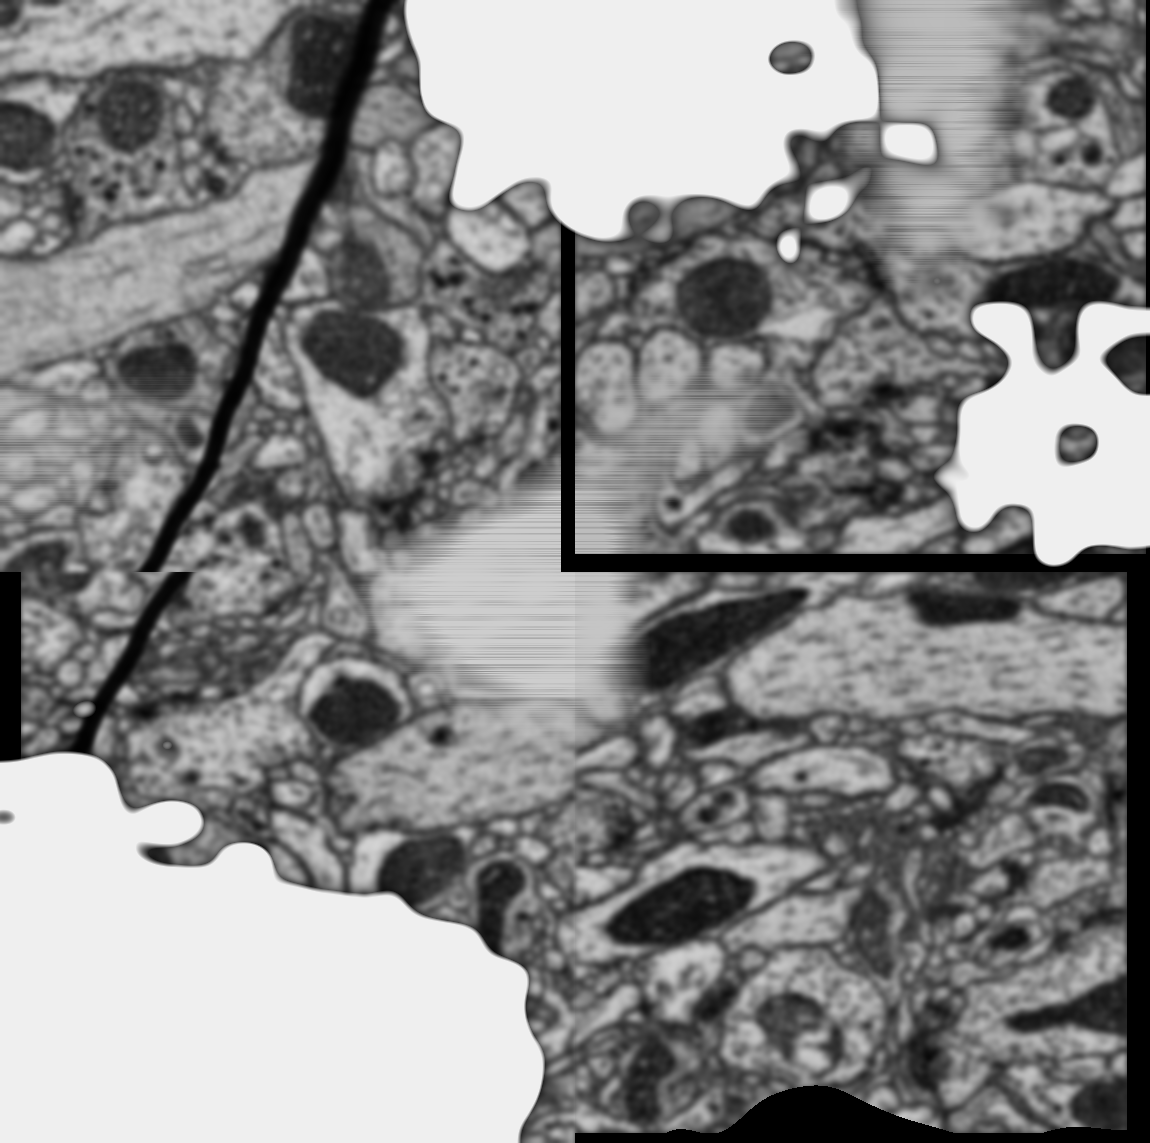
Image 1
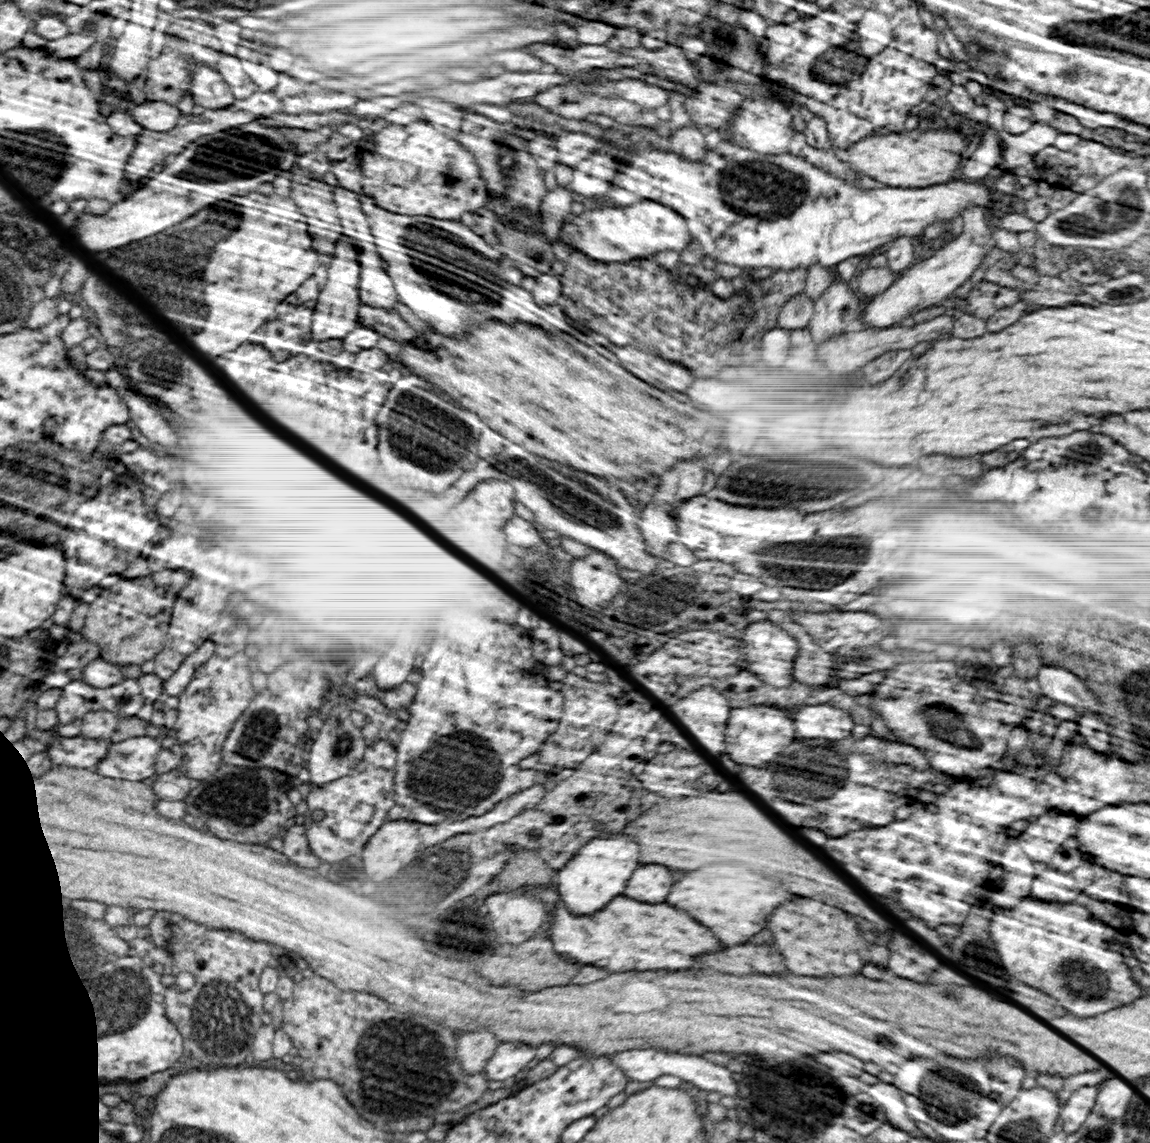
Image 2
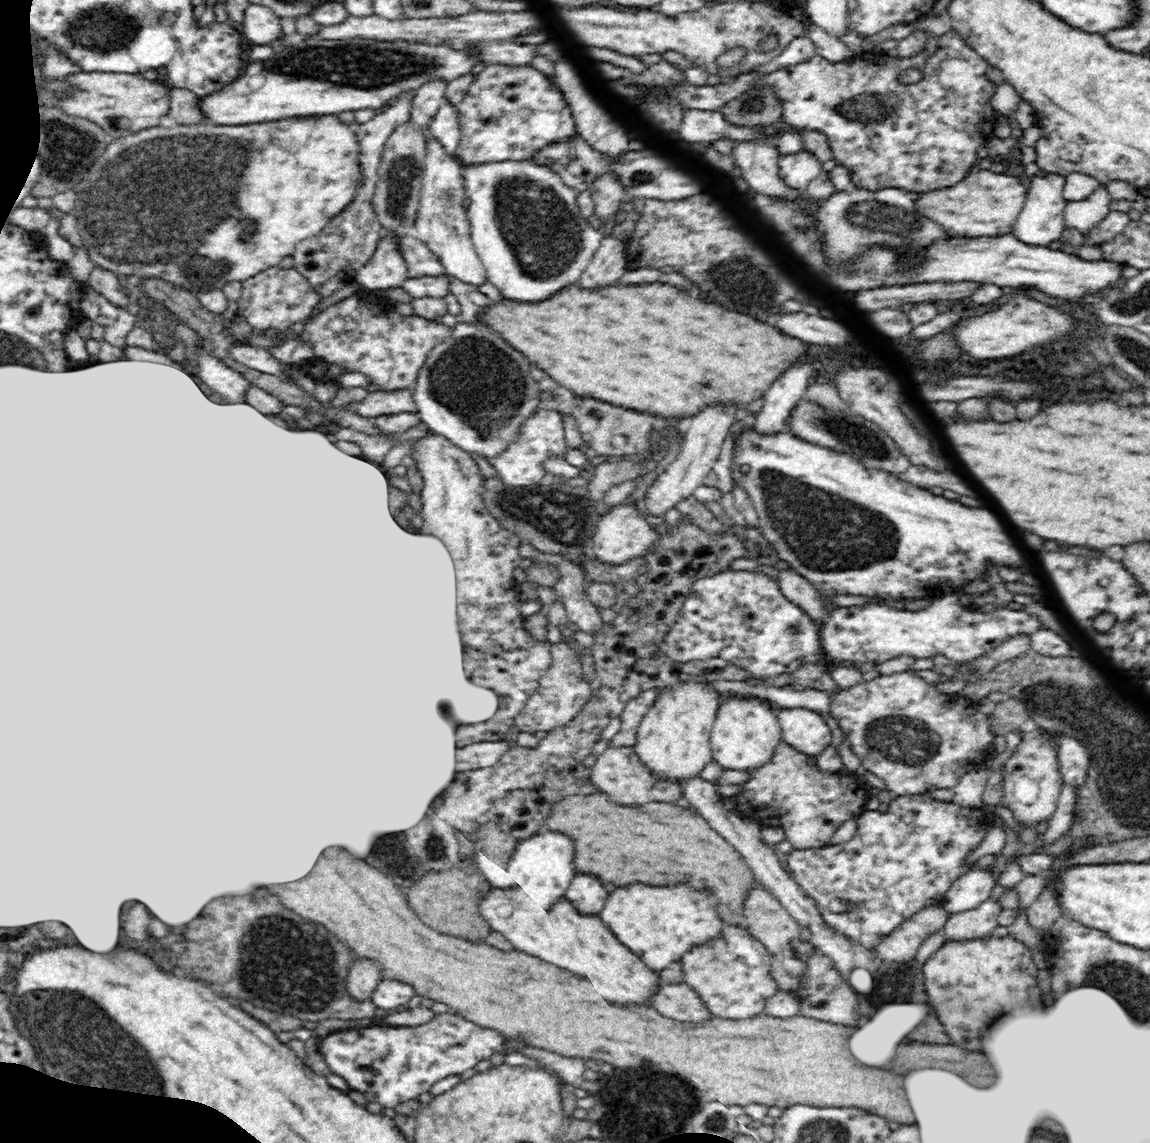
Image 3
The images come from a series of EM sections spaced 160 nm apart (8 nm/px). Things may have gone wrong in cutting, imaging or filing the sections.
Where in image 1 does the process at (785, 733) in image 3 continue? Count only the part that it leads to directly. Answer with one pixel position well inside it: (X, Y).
(733, 366)

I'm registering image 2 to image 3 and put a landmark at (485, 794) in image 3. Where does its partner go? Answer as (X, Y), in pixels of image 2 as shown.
(528, 837)

